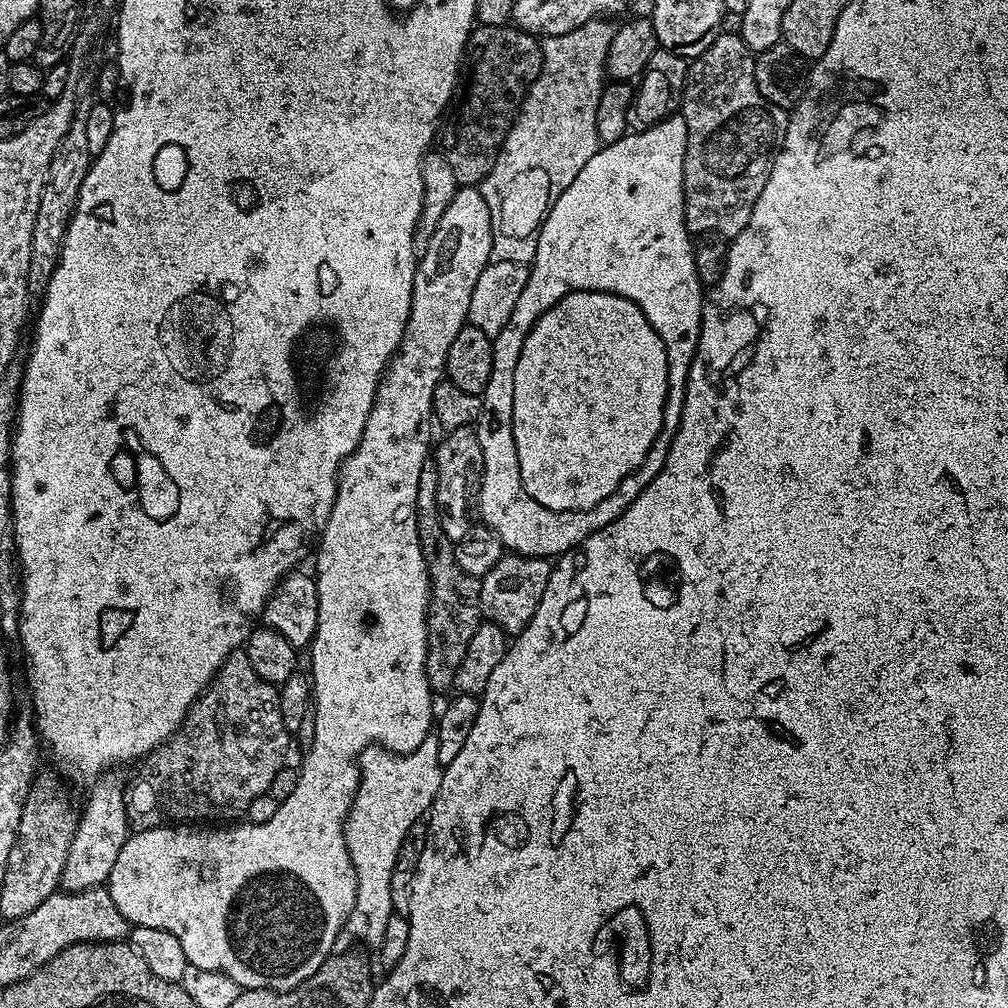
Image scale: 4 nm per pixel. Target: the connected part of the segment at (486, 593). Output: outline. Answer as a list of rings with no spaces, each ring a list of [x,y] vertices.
[[[505,554],[480,580],[480,615],[487,623],[497,624],[509,637],[515,638],[534,618],[538,602],[550,582],[553,565],[543,556],[518,556]]]

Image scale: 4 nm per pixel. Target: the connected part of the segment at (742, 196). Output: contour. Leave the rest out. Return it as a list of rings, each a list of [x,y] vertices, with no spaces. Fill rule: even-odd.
[[[738,34],[717,36],[701,56],[691,61],[679,107],[688,131],[684,159],[684,221],[689,233],[716,232],[725,238],[739,234],[750,222],[754,202],[758,202],[758,194],[762,194],[762,186],[766,186],[770,178],[776,154],[784,141],[789,113],[762,98],[754,82],[755,65],[756,56]]]

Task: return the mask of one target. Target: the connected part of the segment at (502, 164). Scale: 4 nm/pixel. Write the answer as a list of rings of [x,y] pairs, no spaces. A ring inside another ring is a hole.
[[[597,18],[570,30],[570,34],[543,37],[542,70],[530,86],[520,112],[506,134],[504,149],[494,162],[494,170],[490,170],[488,177],[478,186],[486,198],[492,219],[492,260],[531,265],[546,214],[552,204],[558,202],[562,190],[566,190],[566,186],[578,178],[578,170],[582,170],[582,166],[586,166],[586,162],[590,162],[590,158],[594,158],[594,154],[601,148],[596,119],[598,98],[606,83],[610,42],[616,33],[612,23],[611,19]]]

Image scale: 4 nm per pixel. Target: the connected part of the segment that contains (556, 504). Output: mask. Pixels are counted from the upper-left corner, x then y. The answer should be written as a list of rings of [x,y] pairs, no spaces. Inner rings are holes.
[[[571,292],[566,298],[559,300],[550,310],[543,312],[534,322],[526,342],[522,346],[522,354],[518,354],[518,366],[514,366],[514,450],[516,465],[520,471],[520,484],[526,486],[526,494],[534,498],[546,510],[555,512],[577,512],[590,510],[590,506],[598,506],[611,501],[612,496],[621,491],[622,485],[631,477],[638,466],[642,466],[642,458],[650,454],[650,446],[654,446],[654,438],[662,430],[662,414],[666,406],[668,393],[668,359],[666,346],[662,346],[662,338],[658,338],[658,330],[650,326],[646,314],[634,306],[626,298],[609,292]]]

